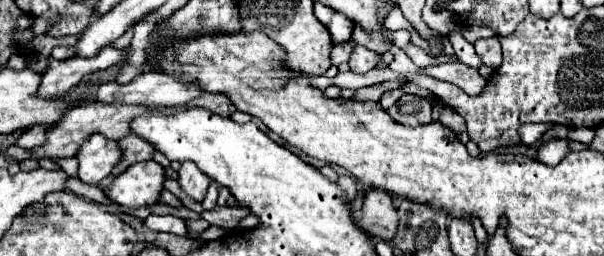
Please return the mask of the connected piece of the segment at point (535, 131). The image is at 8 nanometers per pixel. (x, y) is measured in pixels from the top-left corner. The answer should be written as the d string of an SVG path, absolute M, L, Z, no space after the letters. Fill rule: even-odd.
M523 123L523 125L519 125L517 133L519 133L519 137L521 137L521 143L531 145L531 143L535 143L549 127L551 127L549 123Z

